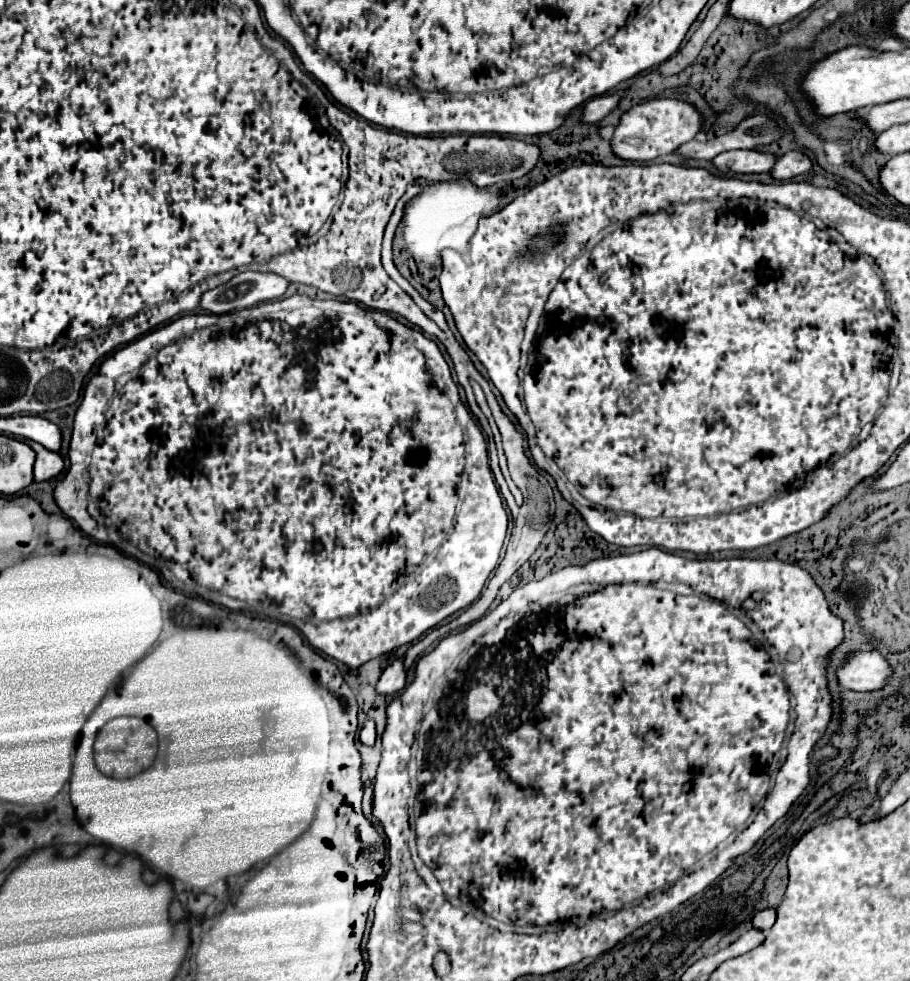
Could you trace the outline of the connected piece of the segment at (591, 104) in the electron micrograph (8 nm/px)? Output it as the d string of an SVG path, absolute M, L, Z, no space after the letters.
M605 94L605 96L597 96L595 100L589 100L585 104L585 112L583 112L583 122L595 124L601 122L607 114L611 114L611 110L617 108L621 96L619 94Z

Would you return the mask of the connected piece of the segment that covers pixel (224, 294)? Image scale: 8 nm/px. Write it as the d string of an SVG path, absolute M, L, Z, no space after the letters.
M243 272L221 284L201 298L201 308L213 314L251 308L261 302L281 298L289 288L289 280L273 272Z

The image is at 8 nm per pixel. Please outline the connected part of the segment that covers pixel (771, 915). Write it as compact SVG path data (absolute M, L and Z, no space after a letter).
M765 908L765 910L757 912L753 918L753 926L759 930L769 930L773 926L773 922L775 922L775 910L773 908Z

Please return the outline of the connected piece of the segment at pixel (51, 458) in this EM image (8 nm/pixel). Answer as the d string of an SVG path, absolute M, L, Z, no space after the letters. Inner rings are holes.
M27 442L27 444L37 454L37 460L35 460L35 480L37 482L49 480L63 470L63 458L57 452L51 452L51 450L43 448L41 444L35 444L35 442Z

